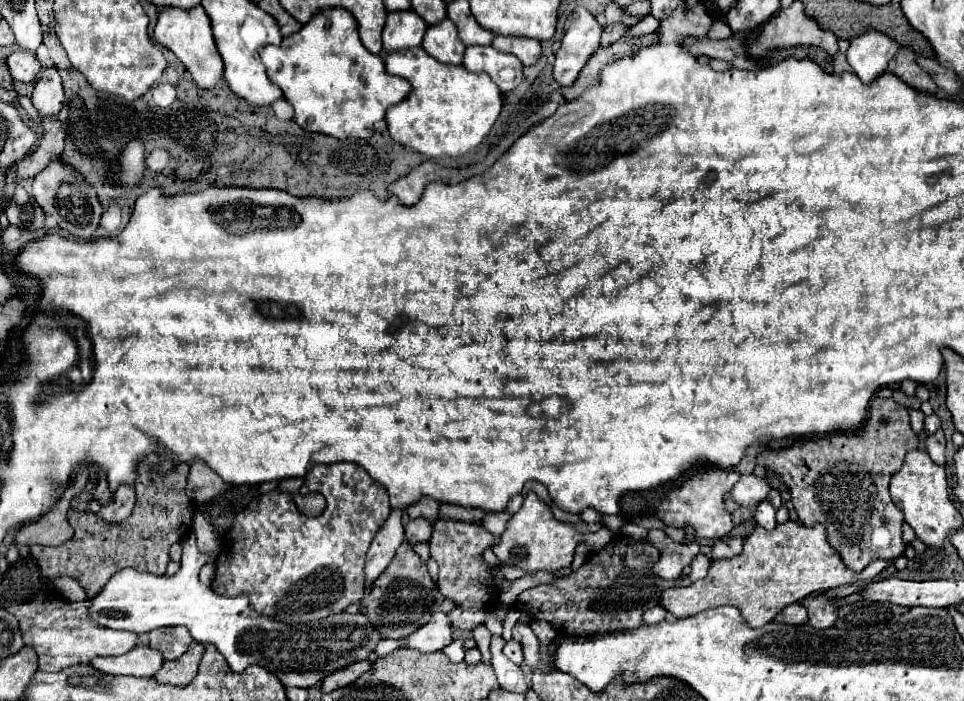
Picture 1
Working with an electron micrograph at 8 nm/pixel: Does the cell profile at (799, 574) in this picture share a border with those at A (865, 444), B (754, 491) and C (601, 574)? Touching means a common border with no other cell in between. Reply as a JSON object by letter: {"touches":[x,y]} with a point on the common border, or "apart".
{"A":{"touches":[836,548]},"B":"apart","C":{"touches":[685,585]}}

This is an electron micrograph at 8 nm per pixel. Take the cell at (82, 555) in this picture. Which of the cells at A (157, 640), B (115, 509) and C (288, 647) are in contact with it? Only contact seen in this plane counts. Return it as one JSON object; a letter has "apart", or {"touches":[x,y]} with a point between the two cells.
{"A":"apart","B":{"touches":[123,519]},"C":{"touches":[127,567]}}

